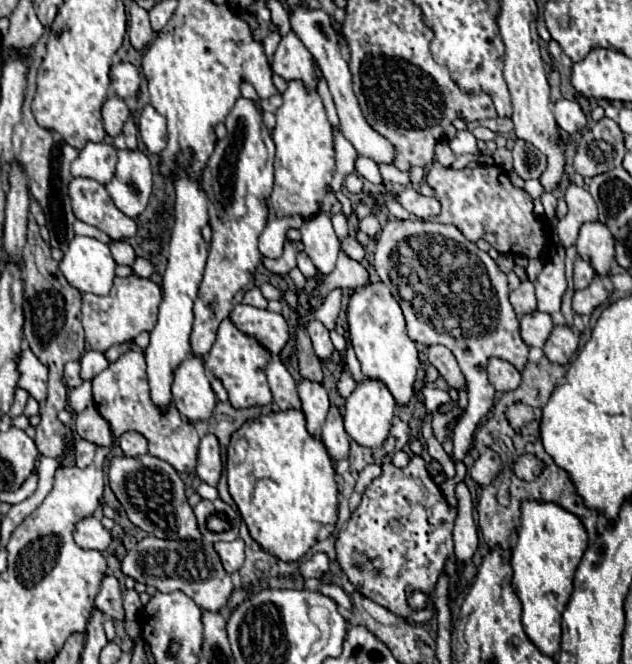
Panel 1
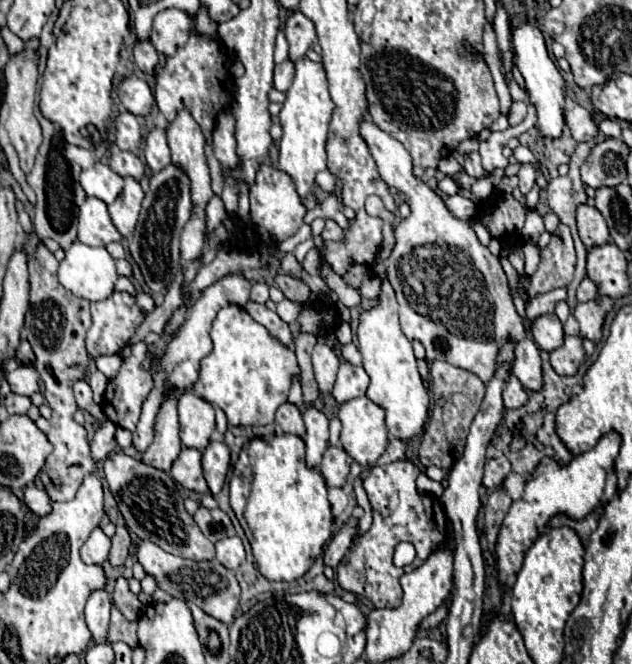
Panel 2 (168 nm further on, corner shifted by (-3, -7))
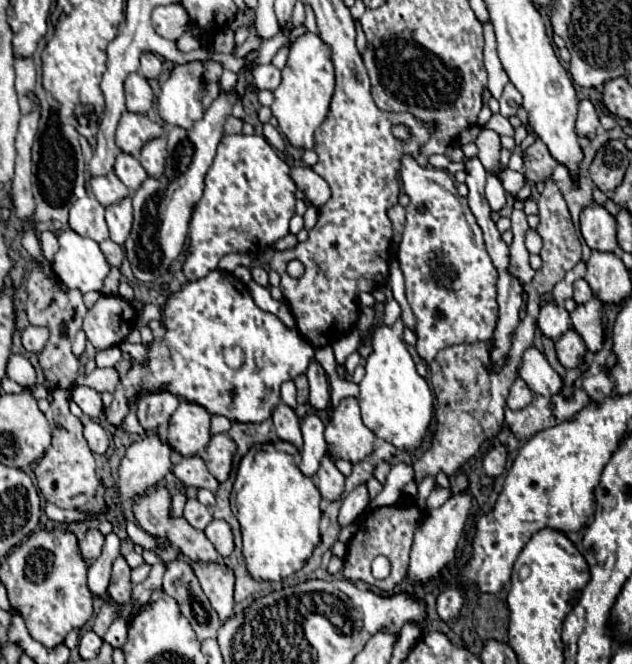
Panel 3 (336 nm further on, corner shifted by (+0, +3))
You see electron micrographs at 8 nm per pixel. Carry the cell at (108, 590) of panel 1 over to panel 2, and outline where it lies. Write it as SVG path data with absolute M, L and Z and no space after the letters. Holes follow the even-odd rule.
M119 577L117 579L117 585L115 585L115 593L113 593L113 601L117 603L119 611L129 619L129 621L137 621L139 615L141 615L141 601L137 599L135 593L131 593L129 589L129 583L125 577Z

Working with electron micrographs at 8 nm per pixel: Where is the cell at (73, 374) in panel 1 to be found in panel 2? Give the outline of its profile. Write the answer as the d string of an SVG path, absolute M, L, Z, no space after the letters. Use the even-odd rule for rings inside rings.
M77 381L73 385L73 391L75 391L75 399L77 399L77 405L79 409L87 411L89 415L93 415L97 421L99 419L107 419L105 413L103 413L103 407L99 403L93 401L93 393L91 393L91 387L85 383L85 381Z

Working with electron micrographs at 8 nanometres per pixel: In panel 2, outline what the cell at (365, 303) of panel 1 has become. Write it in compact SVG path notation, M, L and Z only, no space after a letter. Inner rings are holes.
M381 279L381 295L373 309L363 311L359 317L359 351L363 355L363 367L371 379L367 397L385 409L385 425L391 437L407 441L419 435L429 417L429 393L417 371L415 355L409 339L403 335L397 319L395 291L387 279Z

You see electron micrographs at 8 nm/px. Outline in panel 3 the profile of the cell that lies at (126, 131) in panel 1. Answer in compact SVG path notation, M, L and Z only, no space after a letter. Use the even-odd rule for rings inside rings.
M120 151L118 157L116 157L116 163L114 163L114 173L118 175L118 179L130 189L130 191L136 191L142 181L148 177L146 169L142 169L140 161L130 155L130 153L124 153Z

